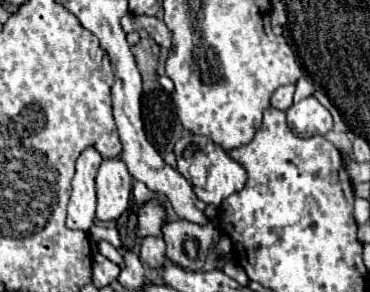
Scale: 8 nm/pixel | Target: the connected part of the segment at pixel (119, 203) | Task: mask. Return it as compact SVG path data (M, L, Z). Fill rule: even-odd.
M116 158L104 160L96 176L96 194L98 194L96 218L102 222L118 220L120 214L124 214L130 204L130 192L132 176L128 168L124 168L124 162Z

